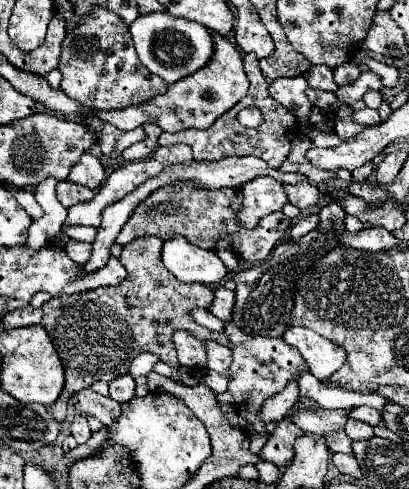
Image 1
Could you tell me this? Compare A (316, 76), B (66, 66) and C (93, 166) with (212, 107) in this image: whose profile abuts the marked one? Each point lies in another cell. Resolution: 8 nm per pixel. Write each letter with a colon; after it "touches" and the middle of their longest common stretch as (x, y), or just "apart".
A: apart
B: touches (133, 105)
C: apart

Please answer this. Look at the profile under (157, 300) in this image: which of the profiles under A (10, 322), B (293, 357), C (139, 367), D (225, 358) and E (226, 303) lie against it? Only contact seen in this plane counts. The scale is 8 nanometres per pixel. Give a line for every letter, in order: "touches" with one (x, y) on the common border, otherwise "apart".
A: touches (42, 315)
B: touches (227, 337)
C: touches (139, 354)
D: touches (217, 341)
E: touches (212, 299)

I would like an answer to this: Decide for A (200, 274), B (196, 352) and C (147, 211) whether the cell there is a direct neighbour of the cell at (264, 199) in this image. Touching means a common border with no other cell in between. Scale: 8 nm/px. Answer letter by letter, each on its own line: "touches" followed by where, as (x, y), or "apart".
A: apart
B: apart
C: touches (258, 221)

